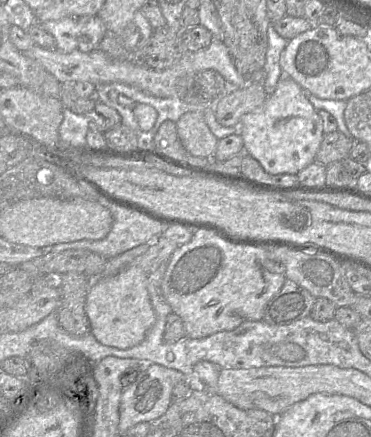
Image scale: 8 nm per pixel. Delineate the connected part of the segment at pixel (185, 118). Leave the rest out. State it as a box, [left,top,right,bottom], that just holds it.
[176,111,218,158]

